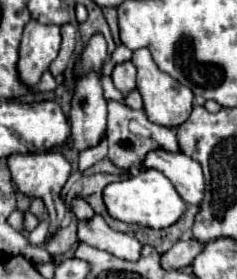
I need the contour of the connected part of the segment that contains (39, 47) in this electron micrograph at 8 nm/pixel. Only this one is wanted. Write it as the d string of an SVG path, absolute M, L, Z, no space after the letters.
M29 20L23 32L17 60L21 84L27 88L37 88L43 72L47 72L49 64L57 58L59 48L61 48L61 26Z

